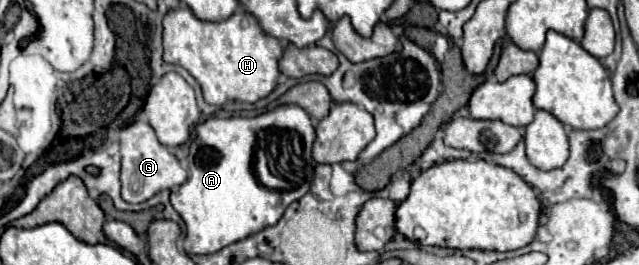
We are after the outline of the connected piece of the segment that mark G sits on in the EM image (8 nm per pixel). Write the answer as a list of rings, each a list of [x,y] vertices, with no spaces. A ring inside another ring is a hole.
[[[136,119],[132,125],[120,131],[120,155],[122,155],[122,199],[128,203],[142,203],[156,193],[182,185],[188,177],[186,169],[180,167],[178,159],[156,139],[150,123],[146,119]]]

